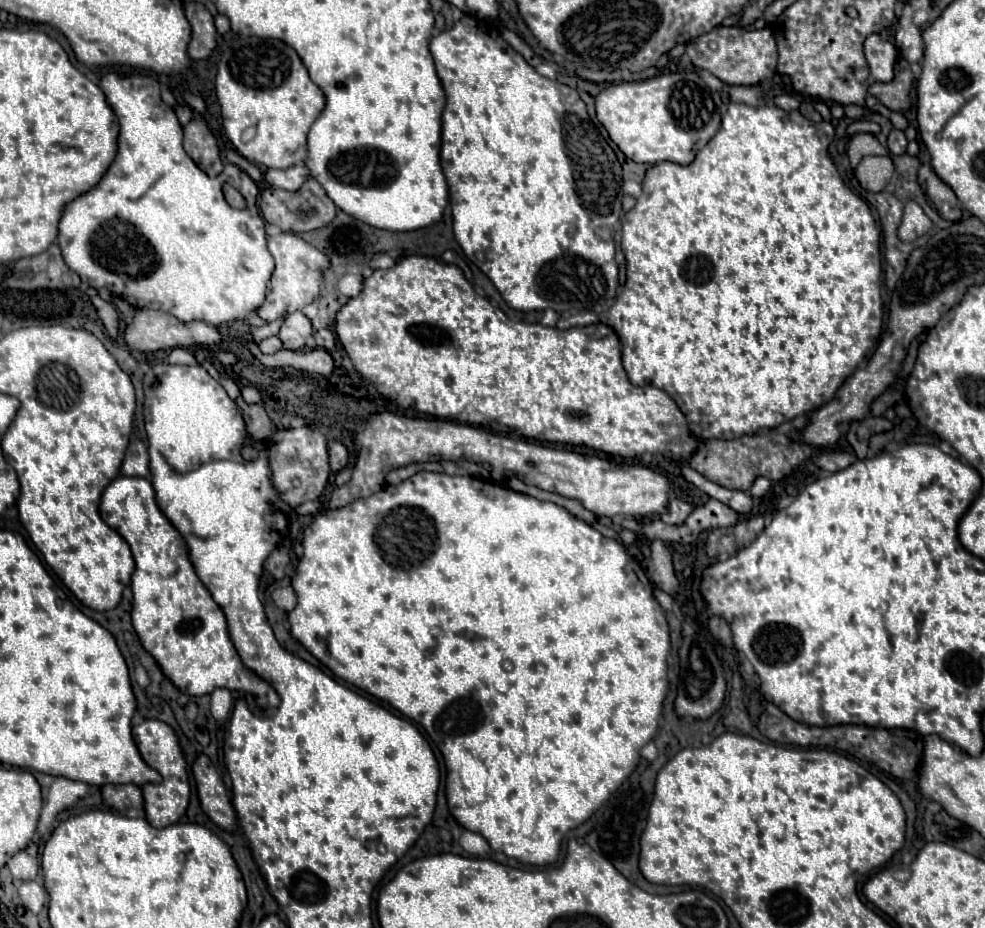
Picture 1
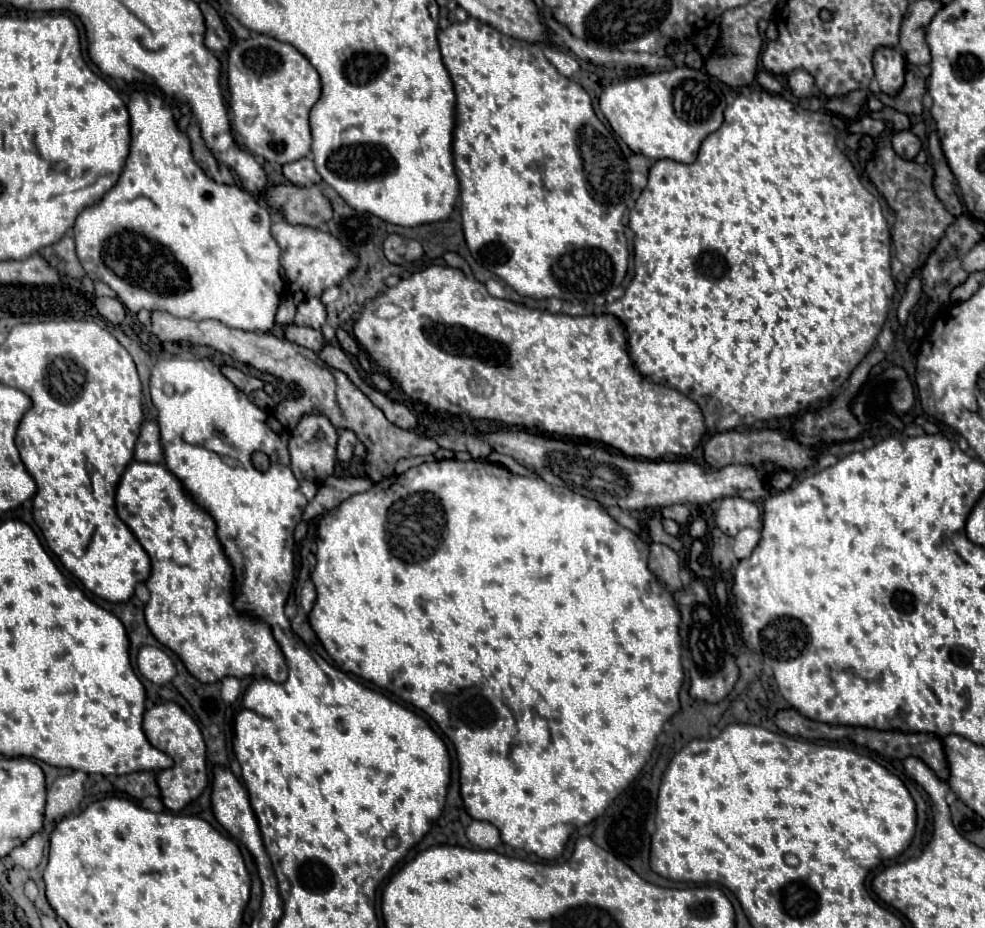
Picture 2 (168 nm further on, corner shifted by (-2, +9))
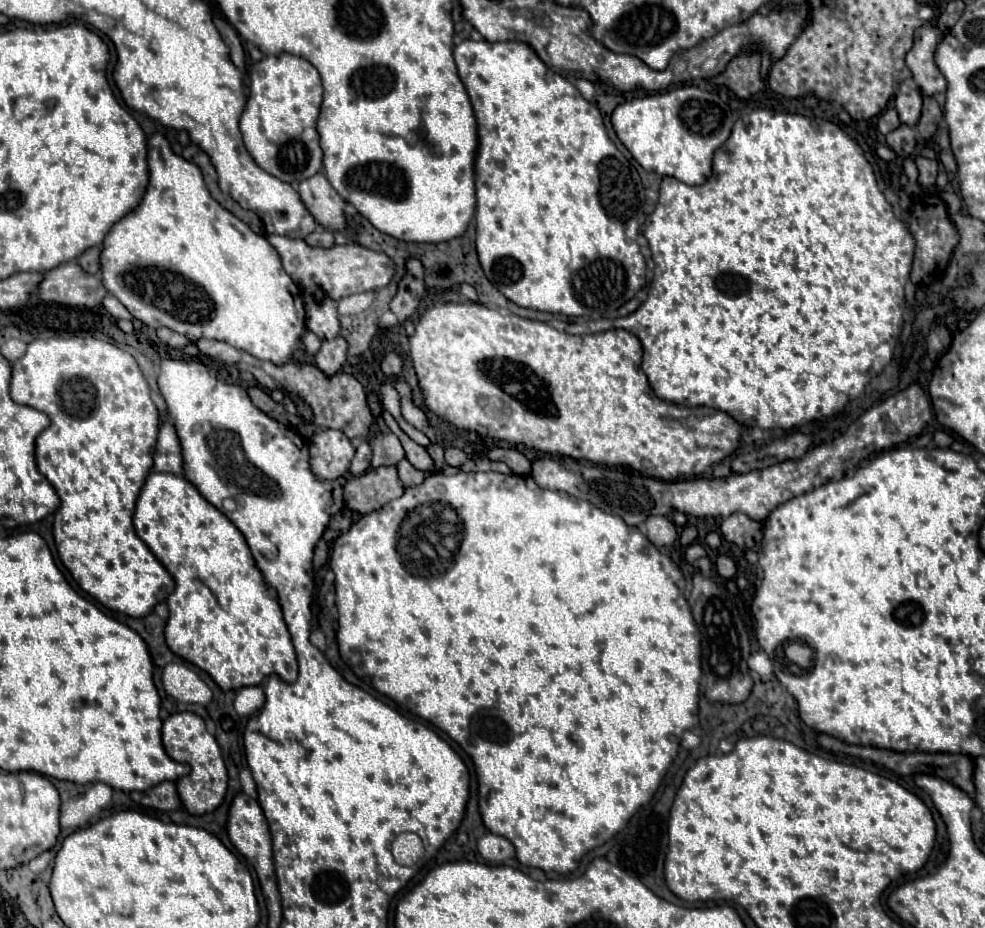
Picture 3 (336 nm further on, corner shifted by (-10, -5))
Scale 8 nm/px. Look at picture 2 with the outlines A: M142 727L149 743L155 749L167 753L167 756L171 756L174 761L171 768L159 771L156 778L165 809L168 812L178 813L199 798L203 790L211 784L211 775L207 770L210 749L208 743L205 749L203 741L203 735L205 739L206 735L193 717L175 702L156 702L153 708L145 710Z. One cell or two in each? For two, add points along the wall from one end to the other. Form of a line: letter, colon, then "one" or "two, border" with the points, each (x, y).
A: one

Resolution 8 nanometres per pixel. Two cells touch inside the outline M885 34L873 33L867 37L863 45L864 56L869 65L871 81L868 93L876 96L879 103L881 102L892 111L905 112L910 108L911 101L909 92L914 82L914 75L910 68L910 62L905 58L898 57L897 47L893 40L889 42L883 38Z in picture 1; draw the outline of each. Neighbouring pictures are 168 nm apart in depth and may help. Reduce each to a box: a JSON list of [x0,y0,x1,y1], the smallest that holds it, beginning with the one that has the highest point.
[[863,33,898,82],[868,57,914,112]]

